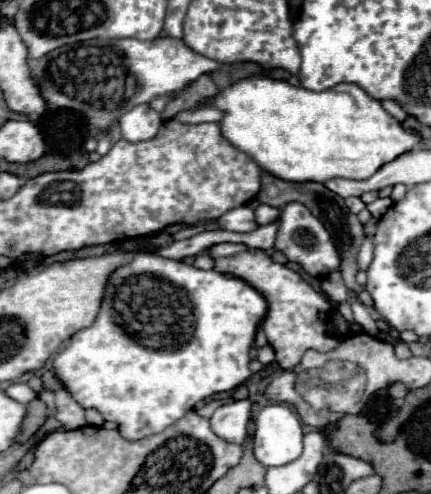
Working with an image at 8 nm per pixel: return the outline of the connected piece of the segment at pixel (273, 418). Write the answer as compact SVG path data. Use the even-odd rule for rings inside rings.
M265 406L255 418L255 426L253 452L263 466L289 464L303 452L303 428L293 406Z

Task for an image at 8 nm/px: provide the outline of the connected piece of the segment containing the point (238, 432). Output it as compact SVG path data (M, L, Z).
M251 398L225 404L217 408L215 414L211 416L211 428L223 440L243 444L243 440L247 438L247 424L249 424L251 412L253 412Z

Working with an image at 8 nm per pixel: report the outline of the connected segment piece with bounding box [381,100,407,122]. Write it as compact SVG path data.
M381 100L381 104L383 104L383 108L385 108L391 116L395 116L397 120L403 122L403 120L407 118L407 112L405 112L405 110L395 102L395 100Z

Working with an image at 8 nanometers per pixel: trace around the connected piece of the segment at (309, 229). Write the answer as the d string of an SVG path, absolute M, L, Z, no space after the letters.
M291 202L283 206L279 216L279 232L275 238L275 248L281 250L291 262L303 266L303 270L315 278L325 278L331 270L339 268L339 254L329 238L325 226L299 202Z

